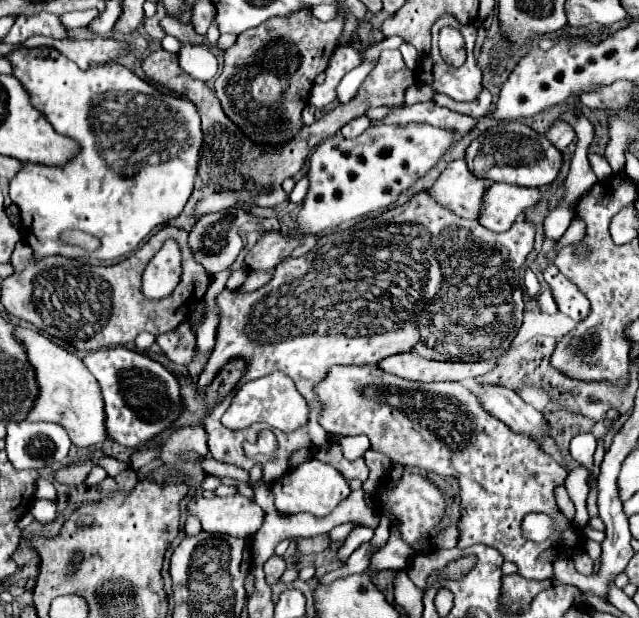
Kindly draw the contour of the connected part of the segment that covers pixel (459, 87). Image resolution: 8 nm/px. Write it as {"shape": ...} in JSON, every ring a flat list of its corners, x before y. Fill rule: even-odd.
{"shape":[[443,16,443,18,439,18,439,20,433,24,431,34,433,34,431,52,429,52,425,58,421,58,421,62,419,62,419,66,417,66,417,78,419,78,419,82,421,82,421,84,429,84,435,92,447,94,449,98,453,98,453,100,457,100,457,102,471,102,471,100,475,100,475,98,481,94,481,90,483,90,483,74,478,67,473,53,477,38,477,26,475,26,475,24,459,24,453,16],[443,26,459,28,459,30,463,32,463,36,465,36,467,62,465,62,461,68,449,68,449,66,445,66,445,62,443,62,439,50,437,50,437,32,439,32]]}

